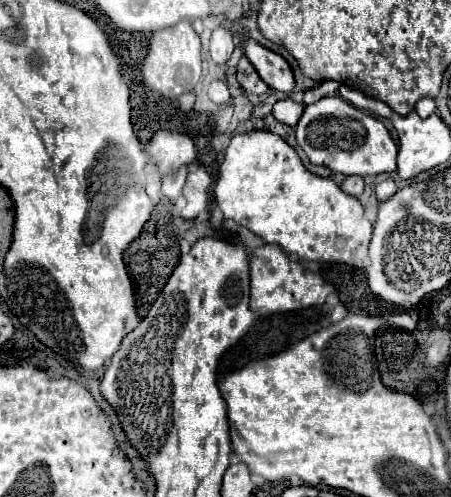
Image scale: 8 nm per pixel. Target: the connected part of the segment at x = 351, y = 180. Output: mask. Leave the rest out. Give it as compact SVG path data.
M347 176L343 180L343 184L341 184L341 190L345 194L351 194L351 196L361 196L361 192L363 192L363 178L359 178L359 176Z

